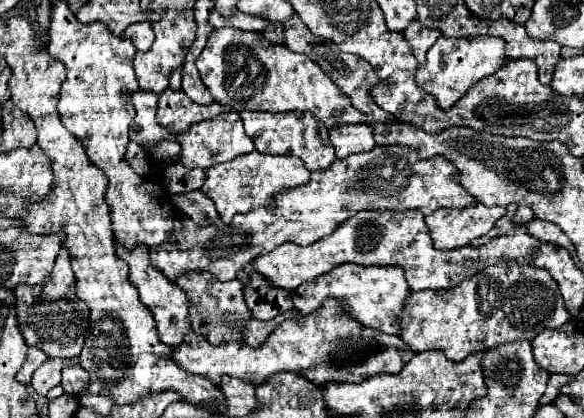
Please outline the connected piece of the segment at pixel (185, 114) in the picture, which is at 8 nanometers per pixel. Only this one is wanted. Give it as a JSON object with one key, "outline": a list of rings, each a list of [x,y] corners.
{"outline":[[[167,90],[163,92],[163,96],[159,96],[157,122],[163,128],[167,128],[173,136],[179,136],[179,134],[185,134],[193,124],[229,111],[231,108],[218,102],[207,105],[195,104],[183,92]]]}

